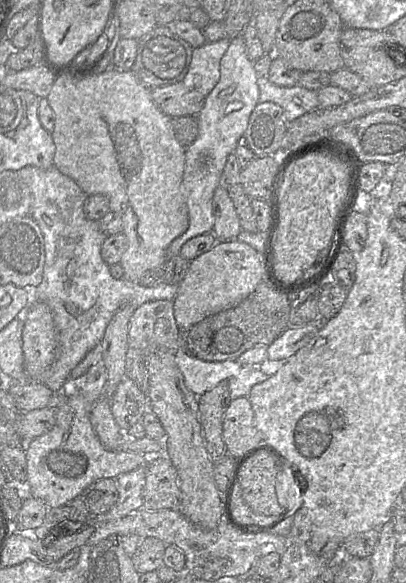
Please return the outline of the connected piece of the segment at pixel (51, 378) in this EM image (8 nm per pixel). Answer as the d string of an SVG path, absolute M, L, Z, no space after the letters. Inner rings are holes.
M25 166L16 172L31 191L29 215L39 225L44 238L43 278L31 291L32 300L43 301L50 307L58 337L57 356L38 381L58 392L86 354L101 344L108 324L120 308L125 305L139 307L156 300L172 301L178 285L161 283L155 287L143 287L138 282L114 279L101 257L101 246L107 235L100 230L100 221L86 218L83 206L88 196L81 188L55 166Z

